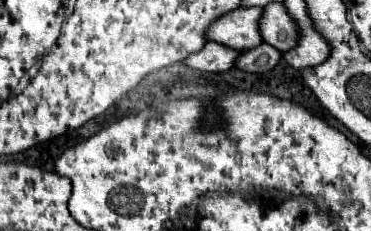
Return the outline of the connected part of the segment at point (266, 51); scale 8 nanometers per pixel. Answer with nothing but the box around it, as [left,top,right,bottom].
[234,43,282,73]

